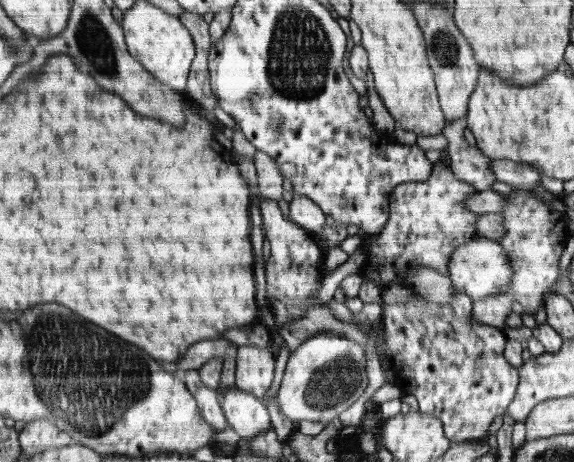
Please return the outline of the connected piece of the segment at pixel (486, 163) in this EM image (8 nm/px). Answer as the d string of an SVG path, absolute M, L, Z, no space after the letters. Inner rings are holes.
M461 119L446 123L442 135L448 141L447 151L451 159L450 168L455 178L475 186L475 191L491 190L497 178L491 170L491 158L485 156L479 148L471 146L463 136Z

